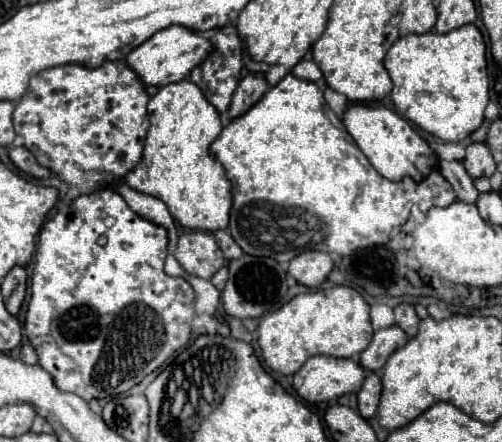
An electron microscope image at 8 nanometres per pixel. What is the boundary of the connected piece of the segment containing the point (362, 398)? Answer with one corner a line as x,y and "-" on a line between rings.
377,373
367,375
363,381
363,387
359,391
359,413
365,419
369,419
377,413
377,407
381,401
381,391
383,391
383,385
381,385
379,375

